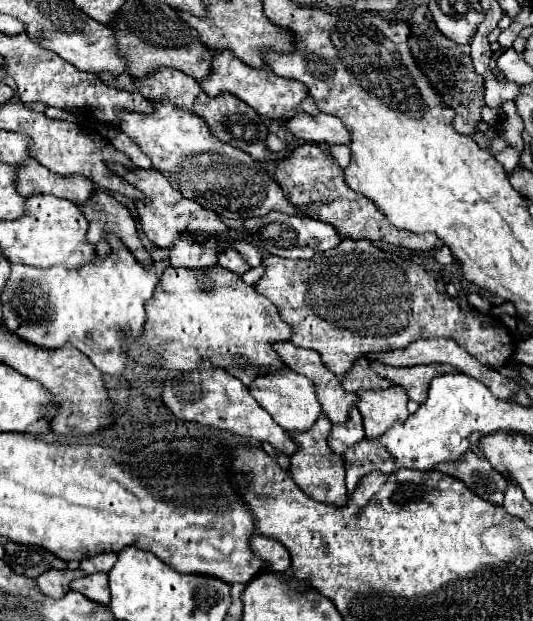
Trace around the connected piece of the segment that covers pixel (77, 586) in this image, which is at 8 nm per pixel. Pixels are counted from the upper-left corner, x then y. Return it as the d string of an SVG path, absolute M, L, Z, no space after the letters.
M94 573L94 575L86 575L86 577L80 577L80 579L74 579L70 589L82 593L84 597L88 597L88 599L100 603L100 605L108 605L110 603L108 575L104 575L104 573Z

